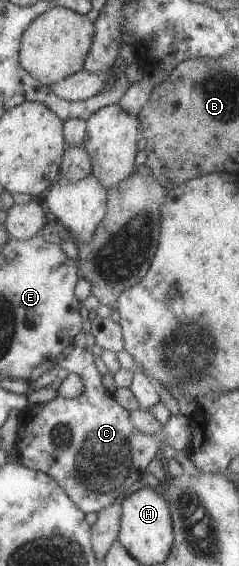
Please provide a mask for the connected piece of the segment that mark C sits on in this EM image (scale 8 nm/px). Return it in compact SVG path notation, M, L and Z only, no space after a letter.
M79 332L58 357L58 365L67 371L81 375L85 391L81 397L67 399L57 396L44 404L28 404L21 412L16 431L16 450L21 463L31 469L52 477L65 490L73 503L83 513L98 513L117 501L119 495L147 473L147 465L155 457L161 445L171 445L176 450L188 450L191 443L191 421L181 414L171 414L169 421L162 425L161 431L155 435L145 435L135 429L130 418L130 411L123 409L114 394L107 391L101 382L101 373L93 362L93 352L96 341L91 332Z

